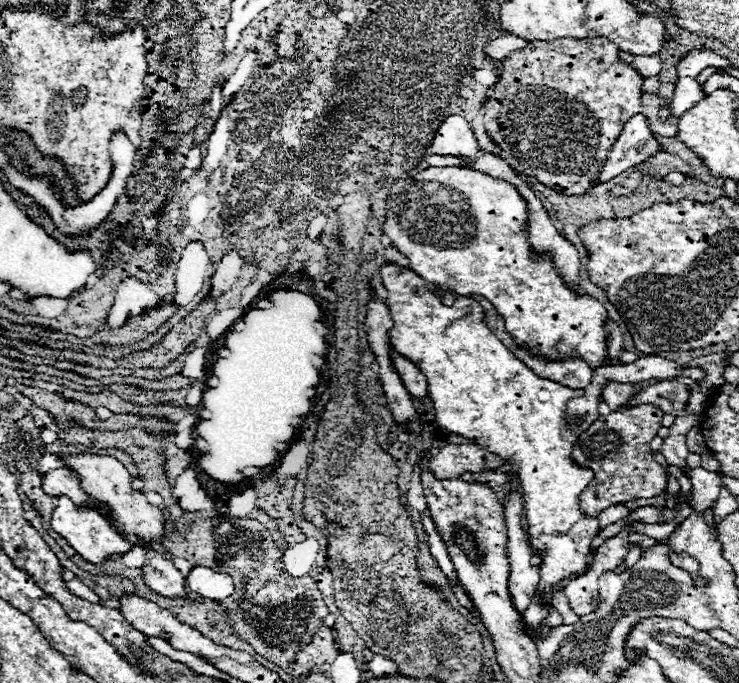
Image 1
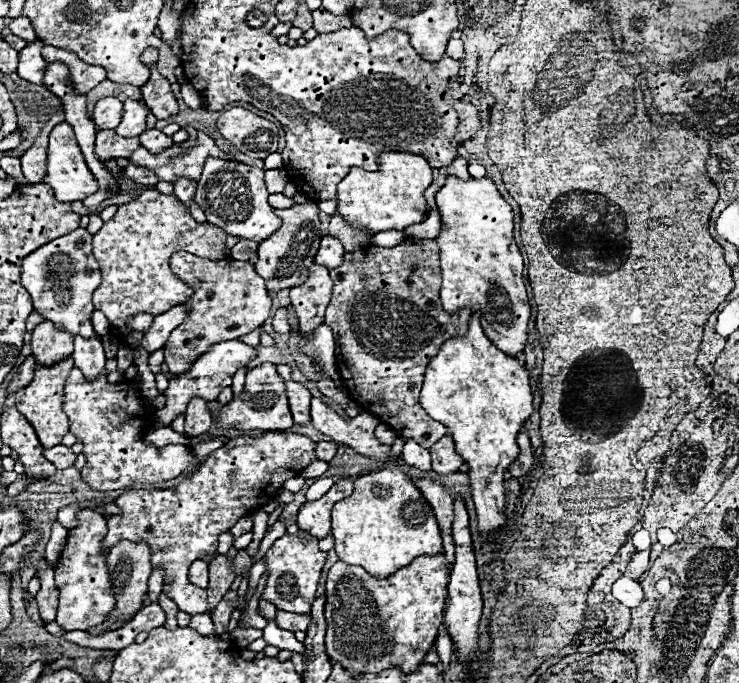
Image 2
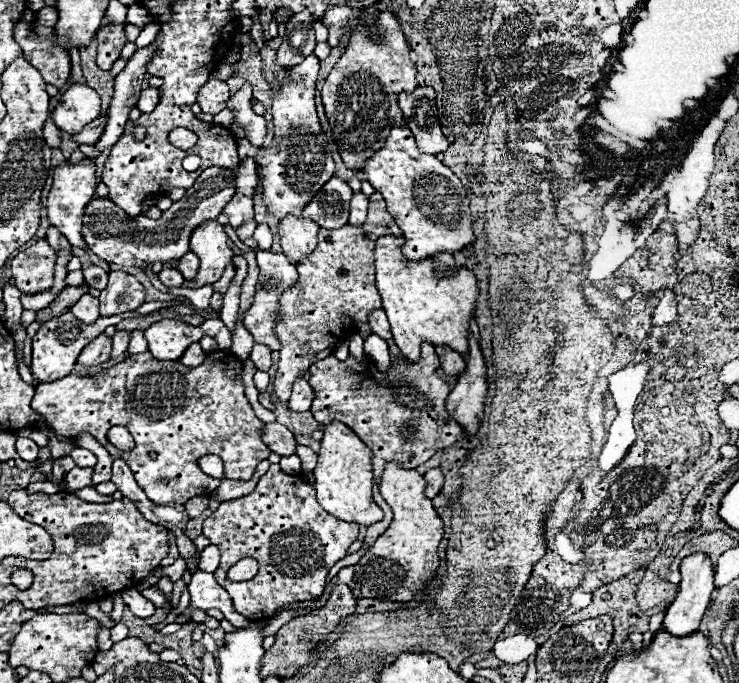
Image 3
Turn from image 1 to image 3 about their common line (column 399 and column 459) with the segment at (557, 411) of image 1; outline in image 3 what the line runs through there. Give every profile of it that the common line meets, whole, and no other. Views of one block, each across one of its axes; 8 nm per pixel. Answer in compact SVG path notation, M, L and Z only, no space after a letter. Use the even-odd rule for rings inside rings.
M384 234L376 240L374 258L376 258L376 288L382 296L382 308L388 316L394 342L398 344L402 356L406 356L410 360L418 360L420 344L424 340L434 346L448 344L450 348L458 348L458 352L466 354L468 326L470 326L470 318L474 314L476 296L478 296L478 286L476 286L476 278L474 278L472 270L458 266L454 262L452 254L448 254L448 252L438 252L420 262L408 260L400 252L400 238L392 236L392 234Z

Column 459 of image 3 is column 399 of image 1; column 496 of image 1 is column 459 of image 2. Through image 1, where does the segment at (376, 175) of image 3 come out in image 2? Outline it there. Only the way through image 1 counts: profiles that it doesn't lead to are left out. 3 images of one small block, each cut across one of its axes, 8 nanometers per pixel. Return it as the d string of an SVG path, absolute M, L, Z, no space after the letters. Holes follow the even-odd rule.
M450 176L446 184L436 192L436 204L442 216L442 232L438 234L440 246L440 268L442 268L442 288L440 300L446 312L458 312L470 308L472 312L482 314L484 326L488 326L488 338L502 350L506 356L516 358L524 352L528 342L528 320L530 320L530 298L522 280L522 254L514 242L514 222L512 206L496 190L496 184L490 178L472 178L460 180Z

